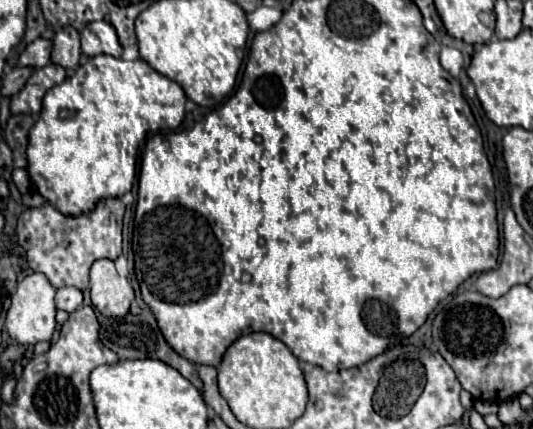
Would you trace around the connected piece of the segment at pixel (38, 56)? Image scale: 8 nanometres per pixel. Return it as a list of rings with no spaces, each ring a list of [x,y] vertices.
[[[44,38],[30,42],[18,58],[18,66],[28,66],[28,68],[42,68],[48,62],[50,62],[50,40]]]

